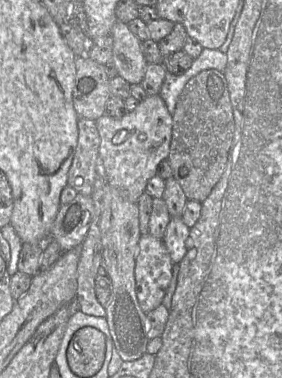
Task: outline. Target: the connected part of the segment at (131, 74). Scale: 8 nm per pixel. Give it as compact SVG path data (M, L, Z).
M117 21L111 30L114 64L119 76L130 85L141 84L147 68L141 41L130 31L128 23Z

